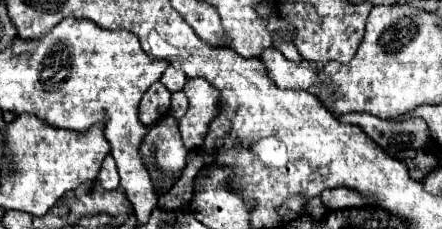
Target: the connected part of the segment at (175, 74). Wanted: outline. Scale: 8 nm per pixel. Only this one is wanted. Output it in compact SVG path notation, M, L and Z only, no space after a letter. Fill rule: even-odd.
M172 66L162 74L160 82L170 90L170 92L178 92L178 90L184 90L184 84L186 84L186 78L184 78L184 72L182 70L172 70Z

